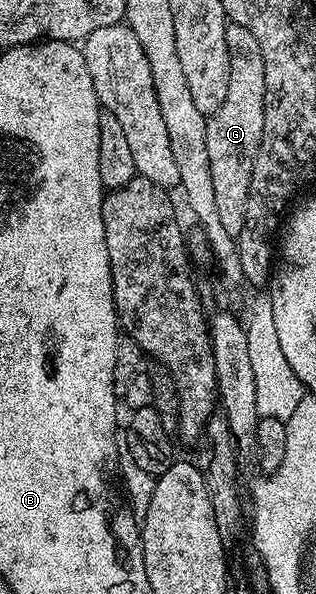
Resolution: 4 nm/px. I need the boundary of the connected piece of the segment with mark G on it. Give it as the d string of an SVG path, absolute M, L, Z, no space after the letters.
M229 22L225 27L225 39L229 49L229 79L227 97L214 114L208 115L207 164L211 164L211 184L215 191L215 205L219 212L219 224L227 232L236 235L243 232L247 220L247 200L251 188L251 172L259 152L263 136L265 115L265 65L259 40L251 36L246 26Z

